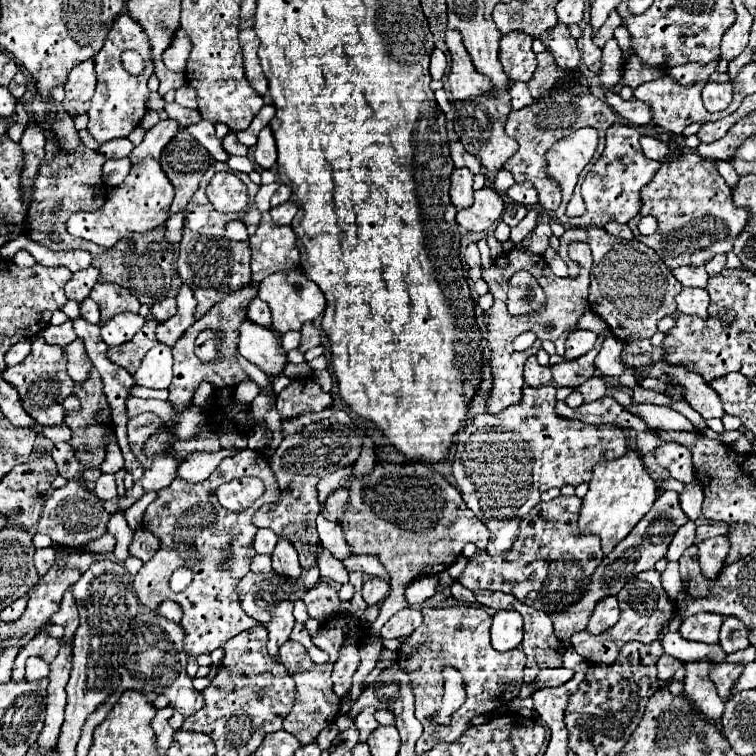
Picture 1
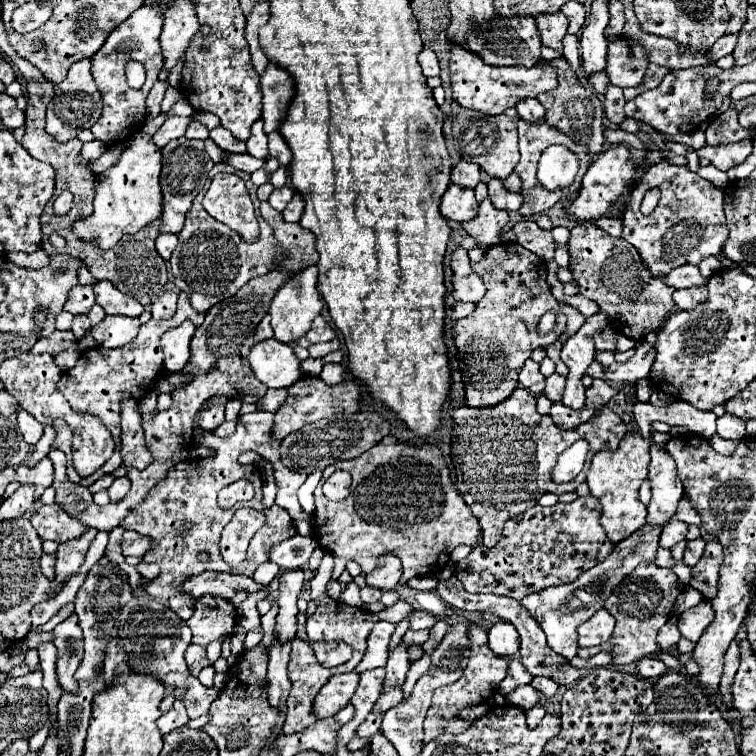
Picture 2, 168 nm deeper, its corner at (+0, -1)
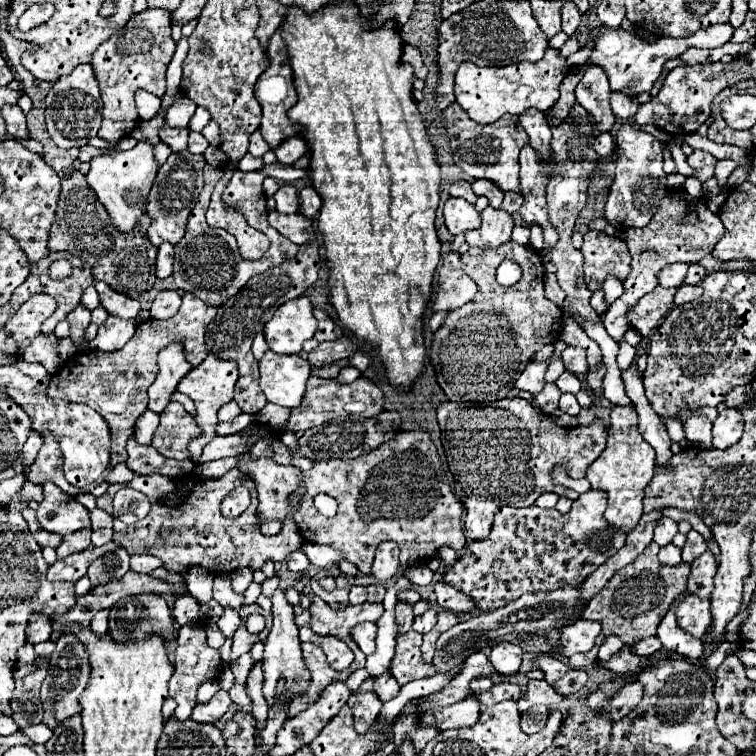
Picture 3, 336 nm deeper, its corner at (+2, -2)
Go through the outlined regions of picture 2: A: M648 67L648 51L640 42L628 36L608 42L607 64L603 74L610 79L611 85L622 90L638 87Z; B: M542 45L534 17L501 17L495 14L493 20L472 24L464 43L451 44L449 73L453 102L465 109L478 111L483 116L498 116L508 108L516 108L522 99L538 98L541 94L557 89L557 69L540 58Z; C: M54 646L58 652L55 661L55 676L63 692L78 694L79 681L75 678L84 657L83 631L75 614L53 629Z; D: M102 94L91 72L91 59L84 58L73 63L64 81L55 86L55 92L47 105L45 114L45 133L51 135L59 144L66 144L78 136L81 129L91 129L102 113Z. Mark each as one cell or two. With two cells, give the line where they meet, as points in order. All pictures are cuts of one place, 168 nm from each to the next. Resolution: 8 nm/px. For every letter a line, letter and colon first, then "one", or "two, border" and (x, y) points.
A: one
B: two, border (462, 44), (464, 48), (493, 65), (530, 67), (540, 58)
C: one
D: one

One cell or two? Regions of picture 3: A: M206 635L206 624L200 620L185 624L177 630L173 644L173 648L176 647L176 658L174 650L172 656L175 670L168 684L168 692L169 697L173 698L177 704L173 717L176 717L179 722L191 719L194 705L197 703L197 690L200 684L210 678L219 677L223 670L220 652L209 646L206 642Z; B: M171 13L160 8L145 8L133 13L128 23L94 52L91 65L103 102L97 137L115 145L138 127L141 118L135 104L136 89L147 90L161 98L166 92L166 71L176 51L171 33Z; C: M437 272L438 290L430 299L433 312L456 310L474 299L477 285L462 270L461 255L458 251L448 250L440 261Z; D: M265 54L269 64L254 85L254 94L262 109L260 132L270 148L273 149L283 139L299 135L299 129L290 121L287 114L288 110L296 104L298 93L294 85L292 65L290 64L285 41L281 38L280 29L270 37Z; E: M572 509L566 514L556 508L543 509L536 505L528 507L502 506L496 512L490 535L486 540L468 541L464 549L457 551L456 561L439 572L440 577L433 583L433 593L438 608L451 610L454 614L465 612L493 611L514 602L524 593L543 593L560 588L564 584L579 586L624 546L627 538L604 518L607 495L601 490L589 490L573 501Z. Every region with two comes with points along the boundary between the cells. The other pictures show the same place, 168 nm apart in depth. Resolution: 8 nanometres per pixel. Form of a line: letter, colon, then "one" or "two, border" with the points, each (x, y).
A: one
B: one
C: one
D: one
E: two, border (439, 579), (466, 593), (478, 609)

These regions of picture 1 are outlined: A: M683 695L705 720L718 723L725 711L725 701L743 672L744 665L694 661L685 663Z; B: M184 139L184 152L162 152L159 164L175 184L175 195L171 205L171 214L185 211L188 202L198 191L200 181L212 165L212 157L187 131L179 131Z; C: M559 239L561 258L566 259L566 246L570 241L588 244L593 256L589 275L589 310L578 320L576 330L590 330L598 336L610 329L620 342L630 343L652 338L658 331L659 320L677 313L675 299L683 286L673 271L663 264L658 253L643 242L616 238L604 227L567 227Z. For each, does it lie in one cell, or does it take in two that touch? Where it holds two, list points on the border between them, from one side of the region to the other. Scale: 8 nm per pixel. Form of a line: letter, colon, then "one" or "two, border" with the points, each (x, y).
A: two, border (712, 664), (707, 670), (708, 678), (714, 684), (717, 694), (724, 701)
B: one
C: two, border (589, 310), (591, 309), (609, 328)

